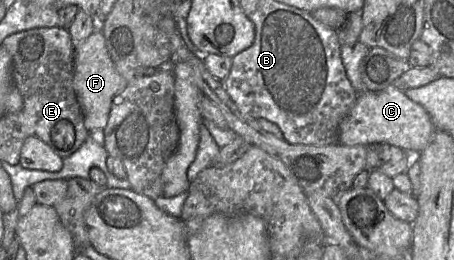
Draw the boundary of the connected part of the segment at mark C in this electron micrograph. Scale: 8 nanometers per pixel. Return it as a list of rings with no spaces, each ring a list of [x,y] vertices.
[[[393,84],[379,92],[359,93],[348,115],[338,127],[338,143],[346,146],[389,144],[408,154],[418,154],[431,141],[436,127],[428,112]]]

